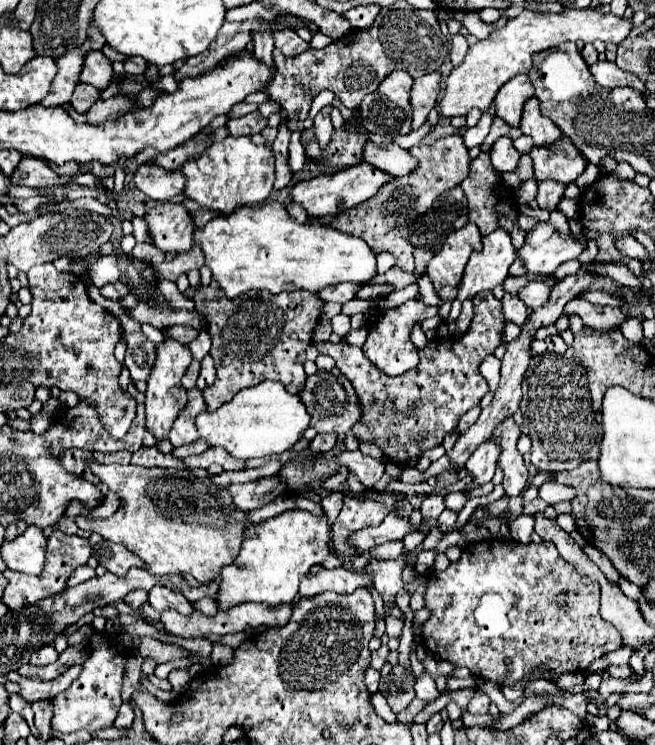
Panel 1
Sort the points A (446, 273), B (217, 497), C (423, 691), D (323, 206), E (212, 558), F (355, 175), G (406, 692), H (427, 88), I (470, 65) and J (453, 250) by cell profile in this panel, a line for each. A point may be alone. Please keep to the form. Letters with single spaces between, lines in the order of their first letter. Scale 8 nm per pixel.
A J
B E
C
D F
G
H
I

